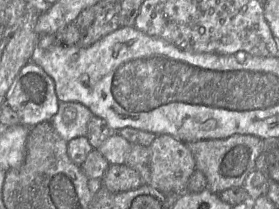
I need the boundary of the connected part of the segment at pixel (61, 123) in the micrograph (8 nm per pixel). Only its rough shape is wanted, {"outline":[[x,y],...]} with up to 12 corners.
{"outline":[[59,102],[50,123],[69,142],[86,136],[92,116],[79,102]]}

